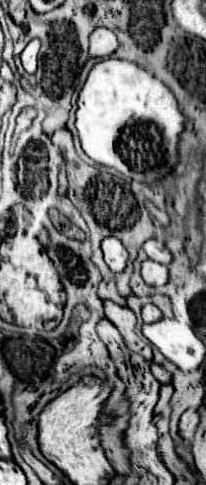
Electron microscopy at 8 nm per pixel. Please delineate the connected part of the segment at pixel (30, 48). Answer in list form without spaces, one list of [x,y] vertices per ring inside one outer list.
[[[31,40],[25,46],[25,50],[21,52],[21,64],[23,64],[27,74],[35,74],[35,70],[37,70],[37,52],[39,52],[39,46],[41,46],[39,40]]]

